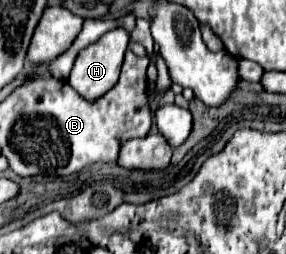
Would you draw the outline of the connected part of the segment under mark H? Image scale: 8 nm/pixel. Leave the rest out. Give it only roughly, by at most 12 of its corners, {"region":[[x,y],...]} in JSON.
{"region":[[128,32],[80,50],[68,84],[90,102],[118,82]]}

